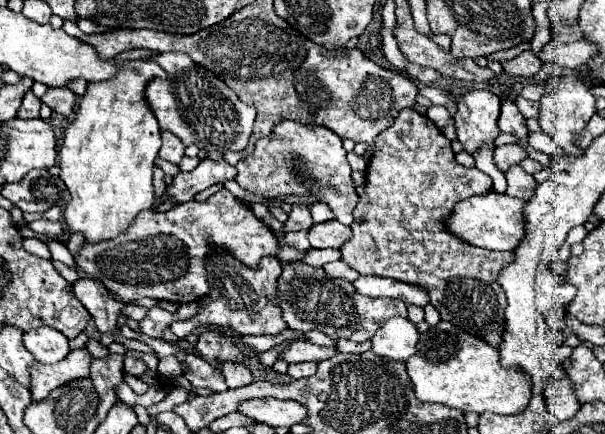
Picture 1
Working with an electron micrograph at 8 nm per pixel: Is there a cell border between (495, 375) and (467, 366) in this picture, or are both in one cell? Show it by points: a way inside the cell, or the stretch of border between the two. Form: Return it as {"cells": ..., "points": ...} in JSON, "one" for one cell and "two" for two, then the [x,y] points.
{"cells":"one","points":[[481,371]]}

